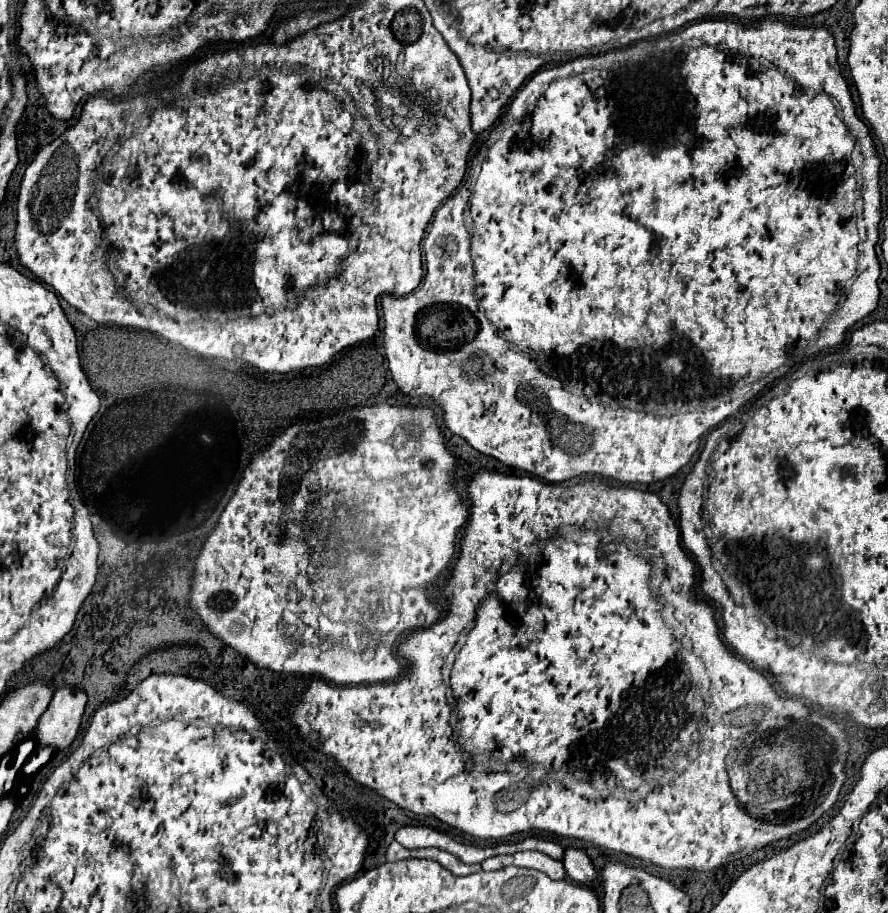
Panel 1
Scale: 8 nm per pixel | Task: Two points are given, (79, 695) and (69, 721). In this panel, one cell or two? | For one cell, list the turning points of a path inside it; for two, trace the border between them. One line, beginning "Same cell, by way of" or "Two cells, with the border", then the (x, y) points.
Same cell, by way of (72, 718)

